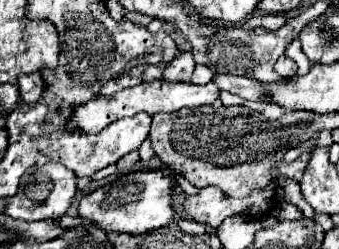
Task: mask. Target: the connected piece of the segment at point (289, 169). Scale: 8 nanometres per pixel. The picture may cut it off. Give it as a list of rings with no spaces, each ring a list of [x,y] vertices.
[[[309,150],[303,152],[295,162],[291,164],[285,164],[285,162],[279,162],[279,172],[285,176],[285,178],[295,178],[299,180],[301,178],[301,172],[305,170],[305,164],[309,162]]]

